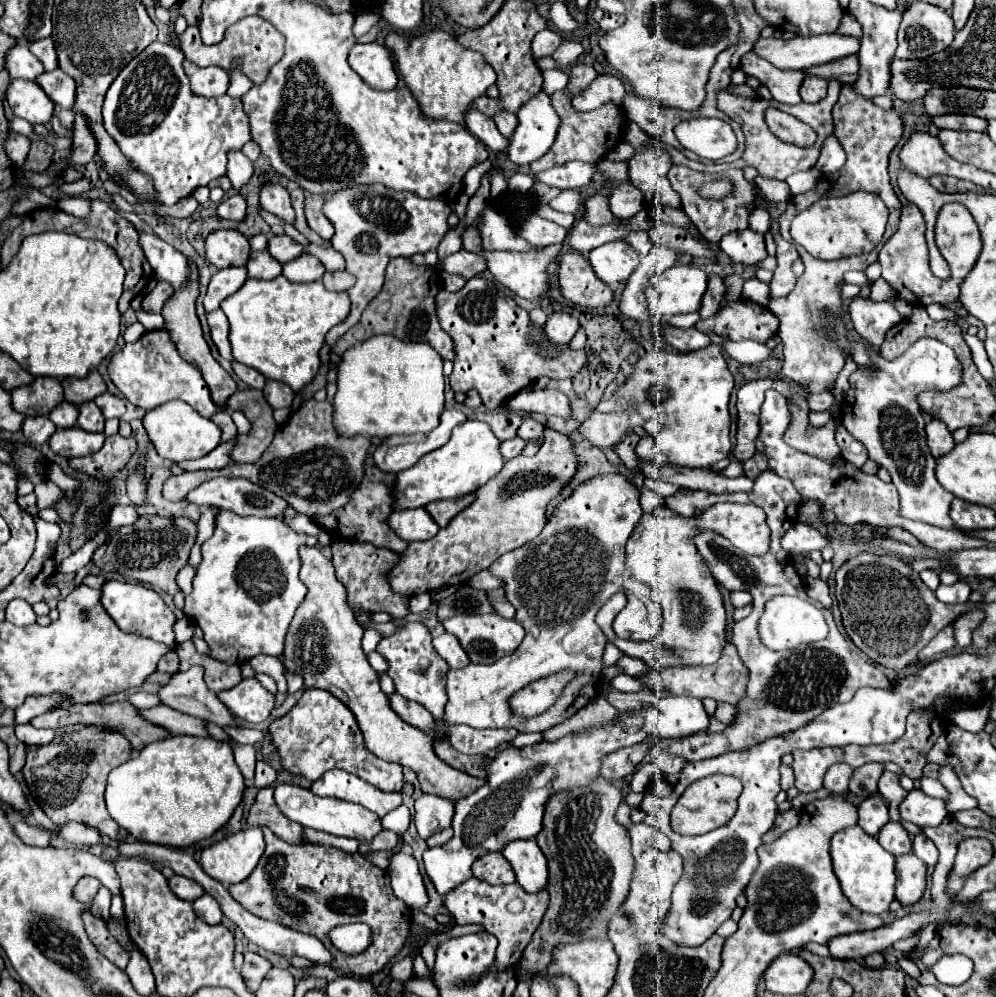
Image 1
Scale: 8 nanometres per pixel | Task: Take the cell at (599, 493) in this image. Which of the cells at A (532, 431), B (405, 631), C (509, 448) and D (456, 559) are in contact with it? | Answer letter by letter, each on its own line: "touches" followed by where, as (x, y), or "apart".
A: apart
B: touches (446, 693)
C: apart
D: touches (520, 546)

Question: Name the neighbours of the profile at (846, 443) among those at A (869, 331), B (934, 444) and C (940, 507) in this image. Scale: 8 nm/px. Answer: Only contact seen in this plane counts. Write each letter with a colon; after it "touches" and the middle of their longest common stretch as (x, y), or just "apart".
A: apart
B: apart
C: touches (855, 438)

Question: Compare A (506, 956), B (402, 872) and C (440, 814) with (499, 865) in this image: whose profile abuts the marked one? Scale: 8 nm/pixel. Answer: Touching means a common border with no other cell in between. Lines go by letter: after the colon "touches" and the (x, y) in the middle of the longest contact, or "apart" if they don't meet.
A: touches (492, 884)
B: apart
C: apart

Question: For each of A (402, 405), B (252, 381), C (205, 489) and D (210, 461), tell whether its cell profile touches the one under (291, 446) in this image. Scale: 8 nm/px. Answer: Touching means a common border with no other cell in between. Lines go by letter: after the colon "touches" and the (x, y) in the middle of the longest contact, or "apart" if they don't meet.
A: touches (342, 436)
B: apart
C: touches (240, 477)
D: touches (208, 469)

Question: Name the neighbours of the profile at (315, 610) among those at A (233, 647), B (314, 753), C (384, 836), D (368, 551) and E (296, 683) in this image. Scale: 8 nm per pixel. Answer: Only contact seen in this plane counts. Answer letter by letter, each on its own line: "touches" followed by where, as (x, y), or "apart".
A: touches (305, 595)
B: touches (357, 725)
C: apart
D: touches (343, 586)
E: touches (295, 672)

